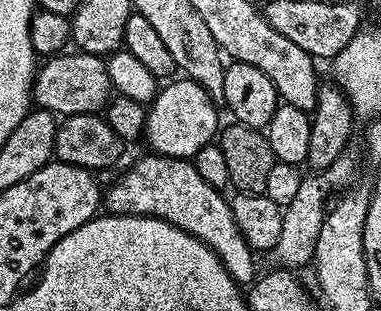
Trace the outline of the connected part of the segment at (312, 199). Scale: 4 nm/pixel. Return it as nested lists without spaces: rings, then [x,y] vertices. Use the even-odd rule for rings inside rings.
[[[344,154],[341,158],[337,158],[337,162],[333,162],[333,166],[329,166],[327,171],[322,173],[321,178],[316,178],[311,174],[304,175],[301,190],[297,190],[297,195],[293,197],[293,202],[289,207],[283,209],[281,238],[277,238],[277,246],[273,246],[269,253],[269,259],[275,263],[272,265],[283,270],[299,270],[302,264],[312,263],[318,232],[321,230],[325,209],[329,204],[327,195],[334,188],[346,189],[356,179],[355,162],[357,166],[357,160],[354,160],[351,154]],[[314,178],[319,180],[314,180]]]

